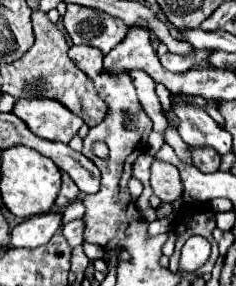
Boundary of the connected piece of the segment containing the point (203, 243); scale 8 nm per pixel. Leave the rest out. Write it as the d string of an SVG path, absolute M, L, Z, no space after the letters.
M192 236L182 248L182 270L198 270L210 256L210 244L202 236Z

